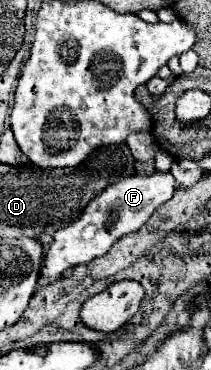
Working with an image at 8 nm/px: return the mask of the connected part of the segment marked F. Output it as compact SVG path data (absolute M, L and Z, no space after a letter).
M154 171L152 175L132 175L132 177L122 177L116 185L108 185L96 201L90 201L84 209L84 213L72 223L66 225L64 229L58 229L54 233L54 241L44 257L44 267L42 275L38 279L38 285L50 285L52 281L60 279L60 273L68 267L76 267L82 263L90 263L92 259L108 253L108 249L124 235L138 231L150 217L152 213L166 203L176 189L176 181L172 173L160 173Z

